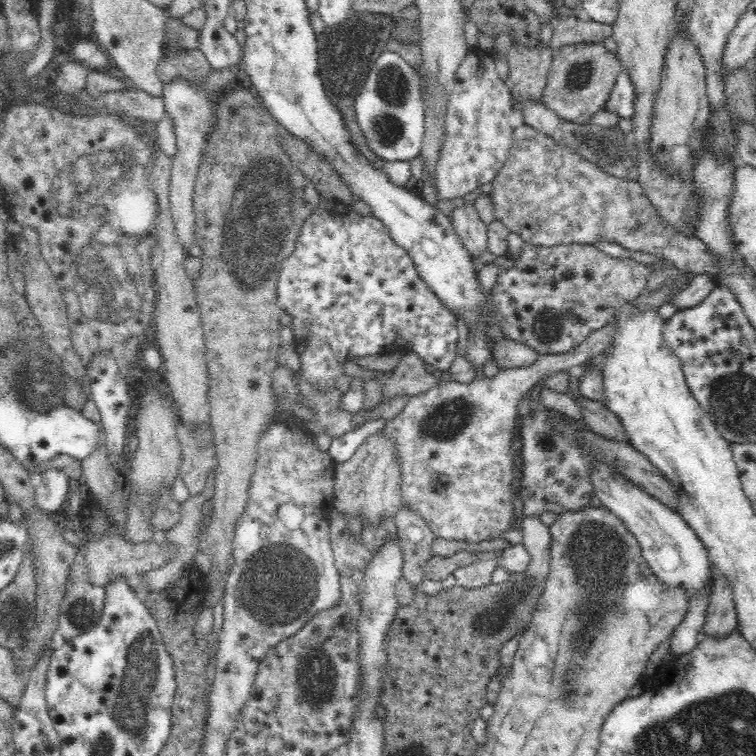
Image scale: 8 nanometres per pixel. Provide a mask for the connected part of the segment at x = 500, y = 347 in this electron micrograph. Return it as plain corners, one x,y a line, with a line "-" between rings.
508,337
501,339
493,352
493,360
498,363
498,367
501,369
528,367
538,360
538,353
530,346

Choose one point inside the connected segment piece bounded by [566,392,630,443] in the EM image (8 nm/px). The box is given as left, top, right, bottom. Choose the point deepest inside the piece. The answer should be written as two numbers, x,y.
599,418

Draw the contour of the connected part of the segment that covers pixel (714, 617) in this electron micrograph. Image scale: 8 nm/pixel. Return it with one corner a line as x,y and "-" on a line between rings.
714,571
712,579
702,636
707,634
714,638
726,638
737,628
737,612
726,577
721,572

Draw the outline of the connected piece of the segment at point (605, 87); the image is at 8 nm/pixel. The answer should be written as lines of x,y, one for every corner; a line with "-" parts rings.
603,42
565,44
553,55
542,103
566,121
588,124
598,110
604,109
621,69
618,57
608,51

